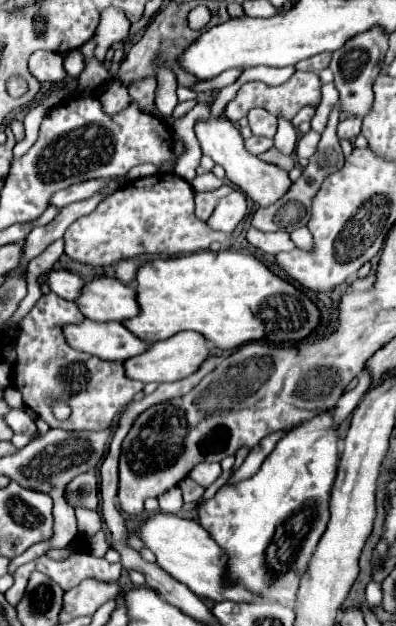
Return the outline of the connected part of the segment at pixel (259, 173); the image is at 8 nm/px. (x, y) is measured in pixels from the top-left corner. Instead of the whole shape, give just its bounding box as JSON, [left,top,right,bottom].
[195,117,291,207]

